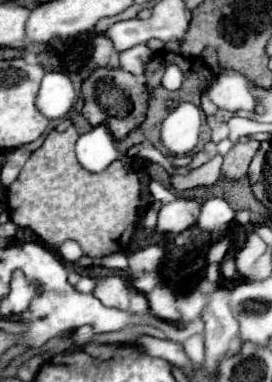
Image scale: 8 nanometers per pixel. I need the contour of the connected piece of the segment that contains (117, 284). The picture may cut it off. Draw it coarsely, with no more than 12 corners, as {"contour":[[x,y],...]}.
{"contour":[[118,276],[102,278],[92,296],[104,306],[128,310],[130,288]]}

